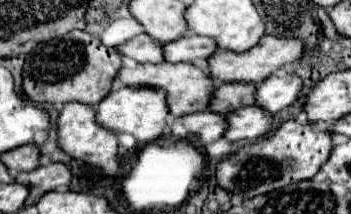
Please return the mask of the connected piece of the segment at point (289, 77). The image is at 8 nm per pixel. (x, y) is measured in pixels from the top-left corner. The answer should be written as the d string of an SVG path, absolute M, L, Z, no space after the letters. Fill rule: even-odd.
M286 74L282 78L270 76L256 86L254 104L270 114L276 114L298 98L300 88L302 88L302 82L294 74Z

